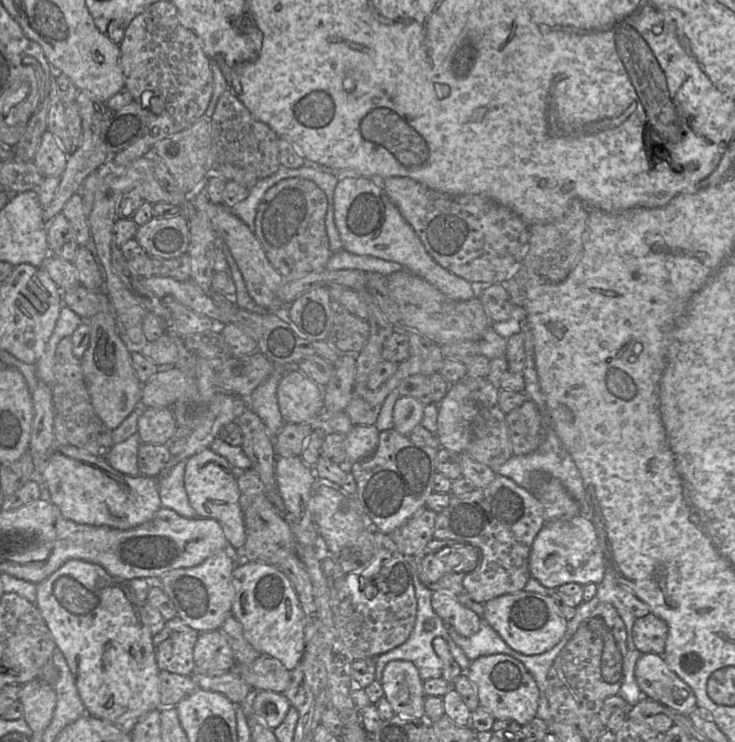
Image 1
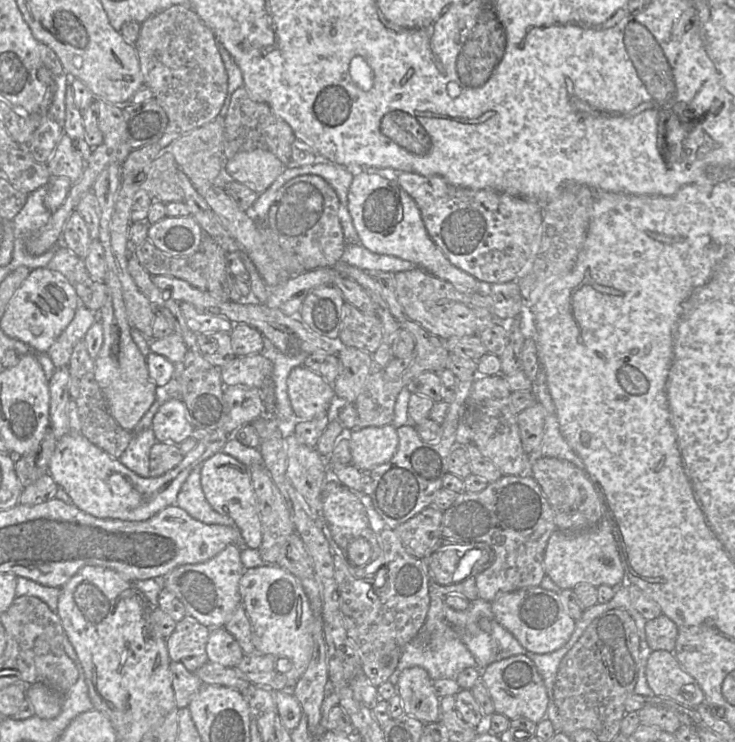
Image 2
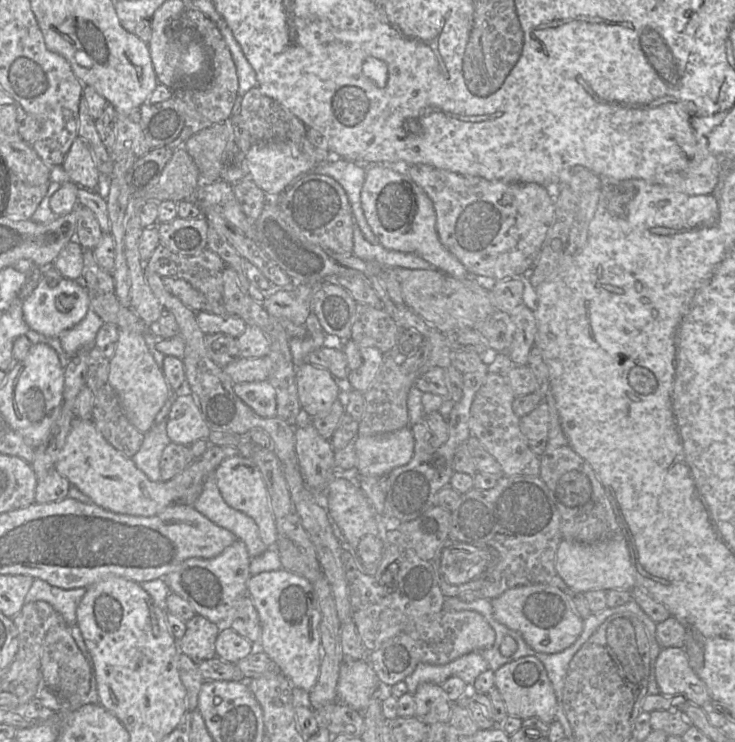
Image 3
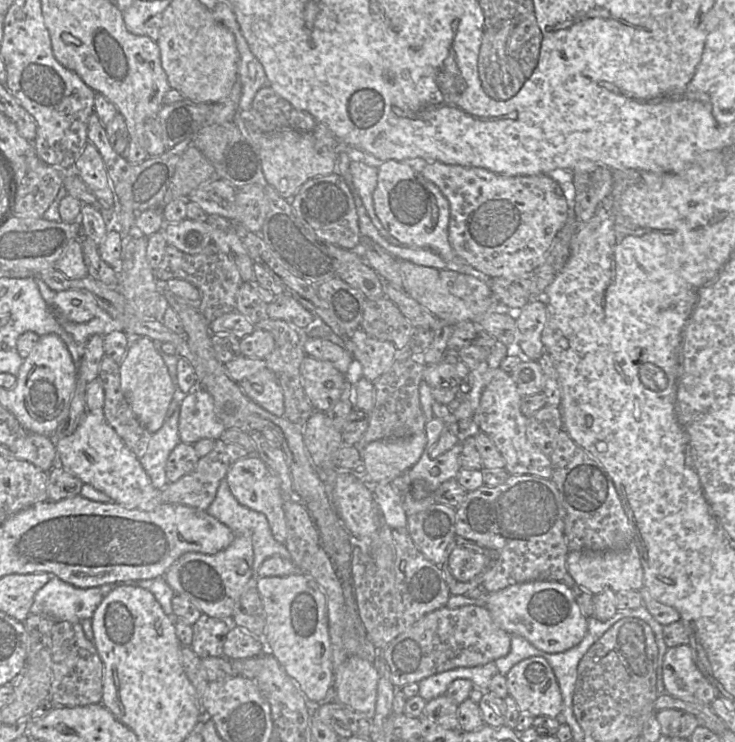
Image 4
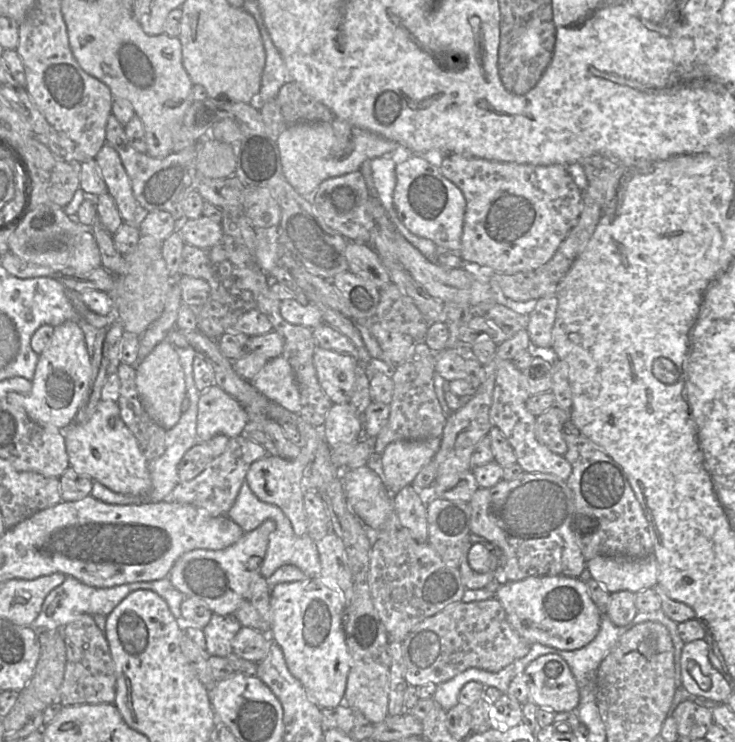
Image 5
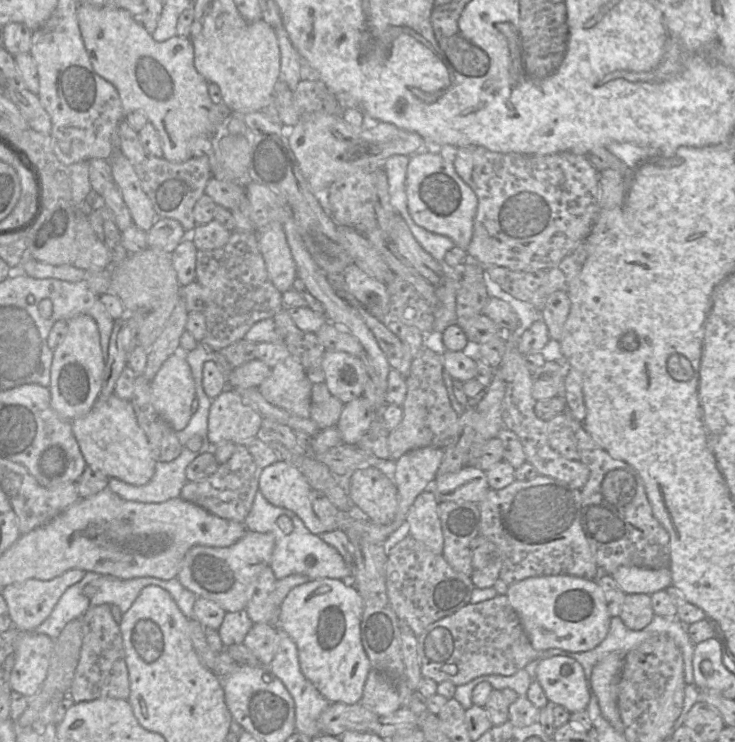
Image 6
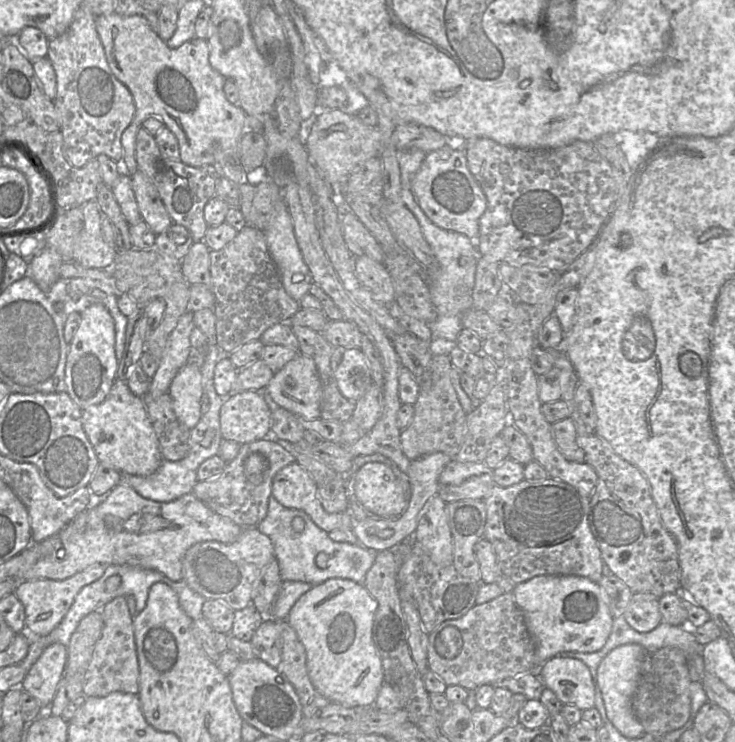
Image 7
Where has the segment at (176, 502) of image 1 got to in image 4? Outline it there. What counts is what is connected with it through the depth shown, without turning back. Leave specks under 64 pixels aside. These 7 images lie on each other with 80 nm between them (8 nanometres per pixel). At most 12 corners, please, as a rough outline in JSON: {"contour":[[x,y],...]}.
{"contour":[[225,480],[206,512],[251,538],[256,579],[265,559],[290,559],[265,515],[241,505]]}

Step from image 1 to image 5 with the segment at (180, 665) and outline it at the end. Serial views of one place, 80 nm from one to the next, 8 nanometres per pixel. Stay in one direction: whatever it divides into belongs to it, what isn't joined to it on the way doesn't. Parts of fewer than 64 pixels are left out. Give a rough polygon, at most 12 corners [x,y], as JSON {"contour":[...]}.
{"contour":[[213,614],[202,629],[205,651],[227,657],[241,629],[234,615]]}

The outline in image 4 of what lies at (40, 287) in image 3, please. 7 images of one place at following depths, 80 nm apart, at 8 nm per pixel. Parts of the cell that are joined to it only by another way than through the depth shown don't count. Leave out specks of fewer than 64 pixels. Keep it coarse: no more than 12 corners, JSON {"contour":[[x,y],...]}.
{"contour":[[85,290],[56,292],[52,307],[60,318],[85,323],[111,318]]}

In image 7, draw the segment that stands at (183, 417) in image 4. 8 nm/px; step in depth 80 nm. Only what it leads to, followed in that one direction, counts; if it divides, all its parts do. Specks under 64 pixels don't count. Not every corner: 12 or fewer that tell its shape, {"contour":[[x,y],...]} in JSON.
{"contour":[[264,391],[230,393],[220,410],[223,440],[243,444],[270,432]]}

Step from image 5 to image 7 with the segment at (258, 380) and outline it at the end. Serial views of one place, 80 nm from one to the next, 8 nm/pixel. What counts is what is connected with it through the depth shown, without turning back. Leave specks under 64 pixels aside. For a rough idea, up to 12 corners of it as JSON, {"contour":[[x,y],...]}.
{"contour":[[298,354],[264,389],[300,418],[320,418],[322,383],[314,360]]}

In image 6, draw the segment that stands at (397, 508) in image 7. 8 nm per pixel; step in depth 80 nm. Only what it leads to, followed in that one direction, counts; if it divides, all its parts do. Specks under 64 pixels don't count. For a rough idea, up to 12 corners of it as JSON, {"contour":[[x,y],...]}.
{"contour":[[377,468],[351,471],[351,503],[376,524],[392,522],[395,484]]}

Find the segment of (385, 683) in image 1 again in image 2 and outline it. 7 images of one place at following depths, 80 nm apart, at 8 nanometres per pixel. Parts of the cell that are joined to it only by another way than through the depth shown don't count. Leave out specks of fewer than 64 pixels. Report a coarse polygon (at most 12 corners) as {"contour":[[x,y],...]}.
{"contour":[[424,669],[400,670],[394,685],[406,716],[439,722],[440,697]]}

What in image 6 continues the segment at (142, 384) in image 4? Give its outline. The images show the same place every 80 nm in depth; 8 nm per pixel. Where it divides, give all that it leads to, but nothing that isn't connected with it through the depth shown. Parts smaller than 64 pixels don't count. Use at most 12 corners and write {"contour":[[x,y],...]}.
{"contour":[[185,353],[150,382],[152,405],[175,431],[198,407]]}

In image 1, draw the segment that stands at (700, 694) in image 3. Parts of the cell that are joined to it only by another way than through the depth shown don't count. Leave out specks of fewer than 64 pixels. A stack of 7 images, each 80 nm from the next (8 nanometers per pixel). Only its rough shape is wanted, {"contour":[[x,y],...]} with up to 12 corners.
{"contour":[[642,654],[634,675],[644,697],[679,712],[692,689],[661,655]]}

